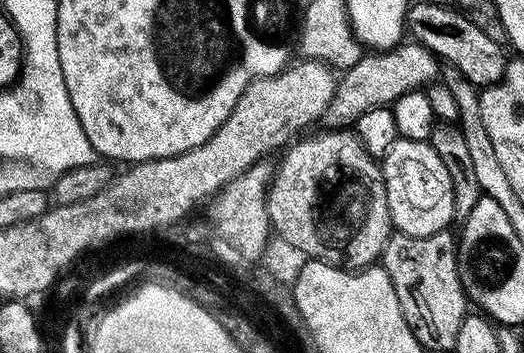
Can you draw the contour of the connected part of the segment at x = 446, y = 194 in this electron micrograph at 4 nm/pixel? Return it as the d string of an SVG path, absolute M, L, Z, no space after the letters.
M397 136L395 143L384 153L382 168L384 170L384 186L386 187L386 199L392 216L392 225L399 232L401 229L408 237L422 239L426 235L434 235L438 231L448 229L451 226L450 223L453 223L456 216L454 183L451 182L449 172L446 171L442 159L438 159L438 151L434 151L431 143Z

